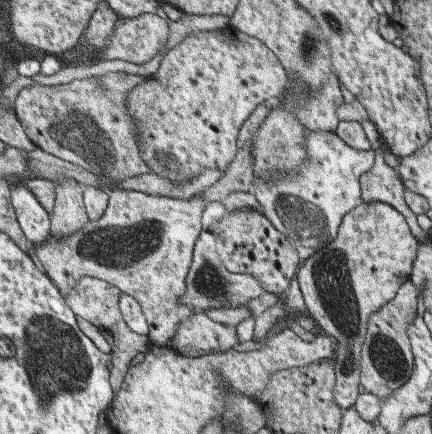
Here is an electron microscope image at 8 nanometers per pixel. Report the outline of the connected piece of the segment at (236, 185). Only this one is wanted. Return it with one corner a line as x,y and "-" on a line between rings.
252,141
246,142
246,145
240,149
237,158
225,170
224,177
198,194
203,201
206,203
223,201
230,192
252,192
250,188
255,175
254,162
250,152
251,144

